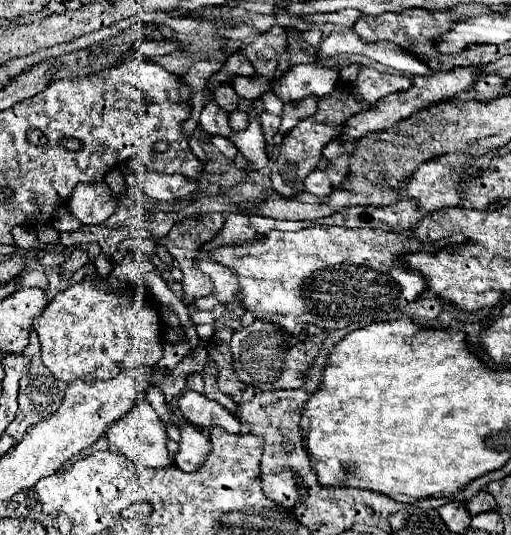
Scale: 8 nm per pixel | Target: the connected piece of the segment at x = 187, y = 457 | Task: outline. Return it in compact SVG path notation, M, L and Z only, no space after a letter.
M183 418L179 430L181 430L181 442L179 442L179 452L175 454L175 464L183 472L193 472L203 464L203 460L207 460L211 452L209 436L187 424Z

